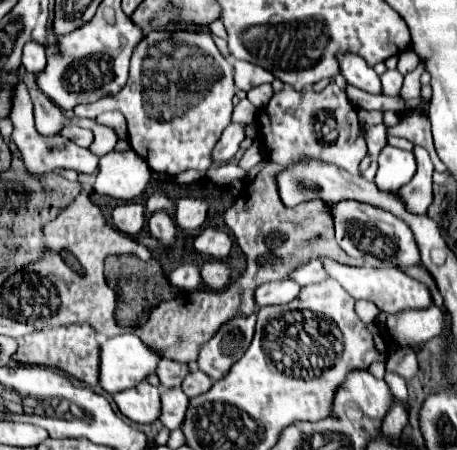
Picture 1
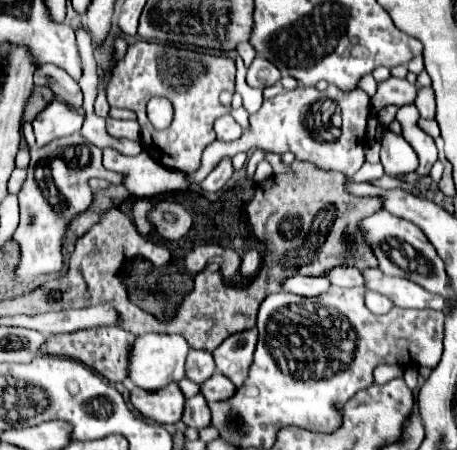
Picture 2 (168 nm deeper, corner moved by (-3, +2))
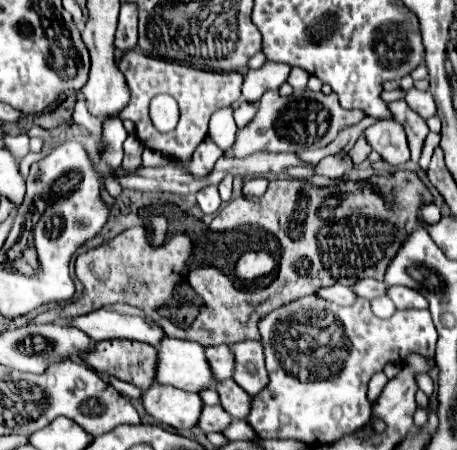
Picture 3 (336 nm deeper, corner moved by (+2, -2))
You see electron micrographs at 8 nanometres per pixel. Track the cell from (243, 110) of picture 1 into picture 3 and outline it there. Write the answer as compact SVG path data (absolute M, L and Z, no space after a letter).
M232 108L218 110L210 118L208 138L212 138L222 150L230 150L232 148L232 144L236 140L236 124L234 124L234 118L232 118Z

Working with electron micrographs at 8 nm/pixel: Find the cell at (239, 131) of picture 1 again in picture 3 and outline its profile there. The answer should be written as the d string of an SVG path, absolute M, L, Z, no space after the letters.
M206 186L206 188L202 188L196 194L196 198L198 198L198 204L200 204L200 208L202 208L204 214L216 214L218 208L220 208L220 204L222 204L220 194L218 194L218 186Z

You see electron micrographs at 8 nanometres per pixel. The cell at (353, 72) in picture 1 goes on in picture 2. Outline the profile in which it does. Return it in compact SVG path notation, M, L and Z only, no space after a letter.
M391 76L389 80L379 84L377 94L371 98L373 112L379 112L381 108L385 108L389 104L397 104L397 106L415 104L417 92L419 92L417 84L409 84L407 80L399 80L399 78Z

